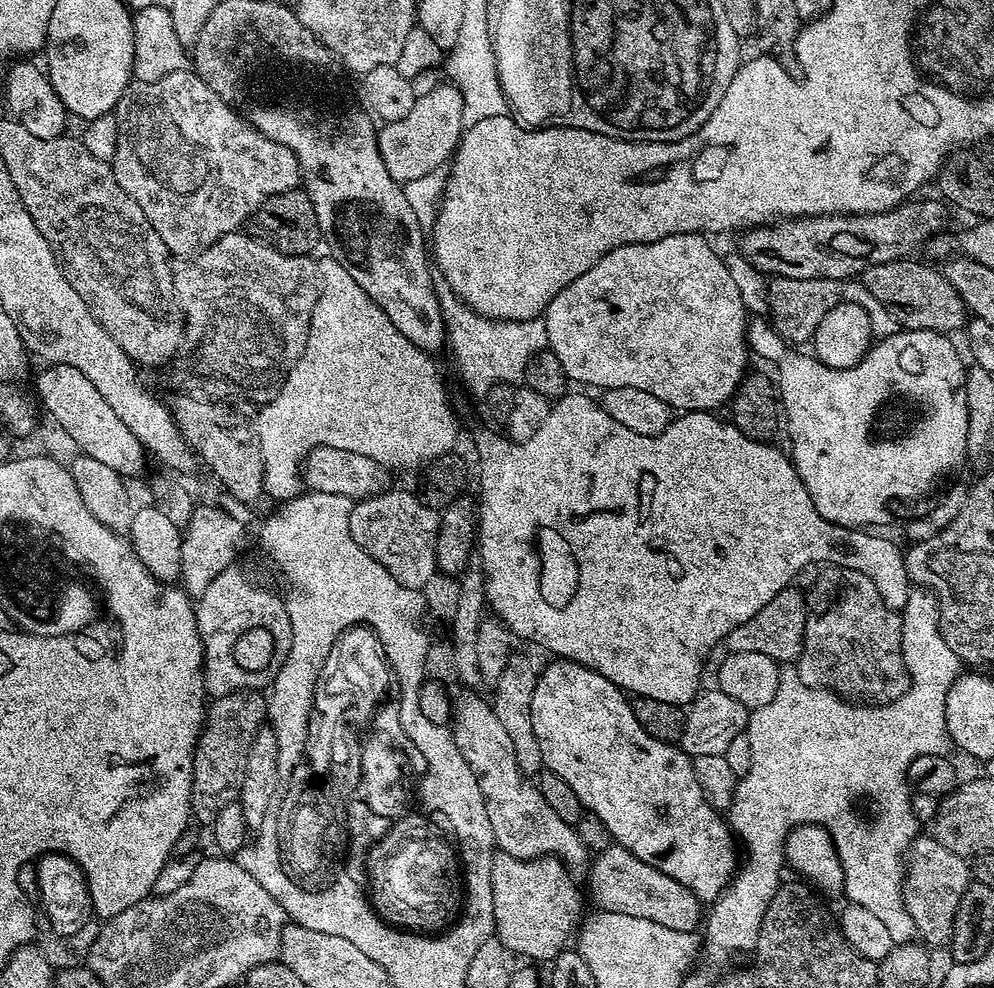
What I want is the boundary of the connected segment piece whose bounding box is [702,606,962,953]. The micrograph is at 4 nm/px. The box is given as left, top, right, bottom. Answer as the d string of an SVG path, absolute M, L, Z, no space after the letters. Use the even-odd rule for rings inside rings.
M909 607L902 616L904 622L904 662L905 665L912 664L940 664L940 672L928 672L925 676L915 677L914 683L909 687L908 691L898 700L885 703L883 706L865 706L860 702L853 702L851 699L845 698L837 693L828 691L827 688L812 688L808 684L802 683L800 677L792 666L784 666L780 669L780 681L778 682L777 694L769 705L762 706L759 711L753 711L748 718L748 727L746 735L748 745L750 746L750 770L743 773L739 777L736 793L732 799L731 806L726 809L726 819L729 828L732 829L735 839L739 841L748 853L743 853L742 866L737 867L736 875L732 878L732 883L728 889L720 895L720 899L711 901L709 910L706 912L706 927L703 929L702 936L705 941L707 939L720 952L748 952L751 953L755 949L758 942L758 934L760 927L764 921L764 915L768 912L770 900L774 898L776 891L780 889L782 877L780 871L785 871L786 861L784 859L784 840L790 834L792 828L797 828L800 824L810 824L825 828L832 835L832 841L836 843L836 849L840 855L842 862L842 870L844 871L844 891L845 897L853 904L858 906L866 906L866 910L872 911L879 920L886 926L886 931L890 934L893 945L911 945L917 939L918 933L914 926L914 918L910 918L910 910L906 910L906 902L904 901L904 878L906 875L906 857L908 849L911 848L913 840L918 835L918 821L912 812L912 801L910 799L910 788L906 783L908 780L908 768L919 756L943 756L950 748L948 739L948 727L946 726L946 714L944 713L944 703L946 696L953 682L962 674L962 661L956 657L954 650L950 650L950 646L946 644L940 633L940 621L938 612L935 607L932 608L915 608ZM863 796L869 796L876 803L876 817L869 822L868 828L864 828L862 821L856 817L856 803Z

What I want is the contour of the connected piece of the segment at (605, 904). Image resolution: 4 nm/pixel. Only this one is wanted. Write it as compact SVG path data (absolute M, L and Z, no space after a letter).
M613 843L612 847L599 853L591 861L592 900L597 909L618 914L633 915L638 919L650 919L672 930L695 933L702 924L702 902L682 882L674 882L670 874L646 866L642 858L634 858L630 850L621 844Z

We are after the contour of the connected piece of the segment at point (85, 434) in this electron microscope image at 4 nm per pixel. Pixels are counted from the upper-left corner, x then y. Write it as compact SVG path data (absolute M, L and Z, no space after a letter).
M51 364L45 367L36 380L36 392L51 415L51 421L63 428L77 443L81 453L90 458L97 459L98 462L105 463L120 476L131 478L135 472L140 471L144 466L144 458L146 459L146 451L140 440L127 429L126 424L122 422L118 414L115 413L109 405L107 405L106 398L95 389L90 378L86 374L82 374L80 370L74 366L66 366L65 364Z

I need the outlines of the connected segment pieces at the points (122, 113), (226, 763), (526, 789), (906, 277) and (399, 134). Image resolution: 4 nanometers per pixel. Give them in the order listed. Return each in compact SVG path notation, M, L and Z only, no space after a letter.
M195 71L166 74L154 82L133 79L118 98L114 115L118 122L118 150L110 162L118 186L142 206L142 214L150 226L166 242L169 253L176 258L188 258L209 248L218 238L239 232L244 223L255 217L264 201L283 192L295 192L301 187L298 158L286 146L266 138L247 119L232 109Z
M231 692L225 696L215 697L207 705L204 726L200 729L200 737L196 740L196 749L192 755L192 816L200 819L204 826L211 825L212 820L218 818L218 810L222 810L222 806L237 803L240 795L250 746L266 720L263 711L256 712L256 700L252 696L255 695Z
M464 686L459 689L461 692L451 697L452 702L452 719L450 721L450 731L454 742L458 746L458 750L462 754L462 758L466 758L466 762L470 766L470 770L476 776L476 781L478 782L478 790L482 790L482 798L486 802L486 818L490 818L490 830L492 831L492 838L495 847L499 851L510 854L514 858L519 860L538 860L541 856L554 856L556 859L561 860L564 863L565 868L568 869L569 873L577 874L589 867L590 864L590 853L586 846L582 846L582 842L578 838L575 827L566 822L562 822L562 818L558 818L558 814L554 814L554 810L549 804L546 803L546 798L542 798L539 787L529 777L525 776L524 771L518 766L518 758L514 758L514 742L510 742L510 734L506 734L506 726L502 726L502 722L498 722L498 714L494 714L491 703L487 699L484 700L482 697L476 693L471 687Z
M905 258L894 262L882 262L878 266L870 266L862 274L862 283L890 314L905 329L921 328L931 332L953 334L965 327L970 319L968 307L962 302L958 290L950 286L939 267L931 268L928 264L916 260L920 258Z
M442 82L430 90L430 94L418 96L406 118L384 124L376 137L382 162L386 162L386 170L390 170L390 178L403 186L414 182L414 178L426 178L426 174L443 169L451 161L466 127L463 109L458 90L451 83Z

